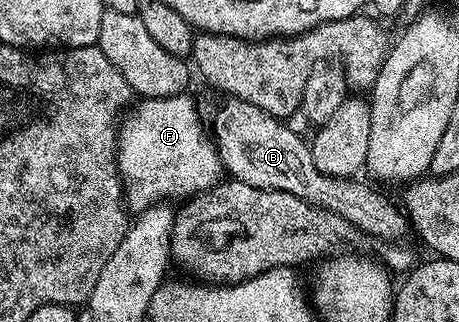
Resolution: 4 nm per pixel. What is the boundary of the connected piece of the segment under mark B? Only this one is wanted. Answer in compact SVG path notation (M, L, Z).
M230 97L222 100L215 115L213 138L224 172L230 178L257 189L273 189L281 193L293 193L301 201L309 201L318 207L329 209L353 224L360 232L365 231L379 241L403 241L408 238L409 224L406 214L395 207L367 183L358 178L338 179L329 177L313 165L313 153L308 140L302 139L284 120L257 109L240 99Z

